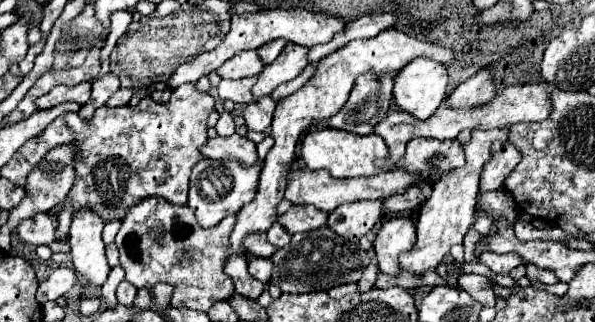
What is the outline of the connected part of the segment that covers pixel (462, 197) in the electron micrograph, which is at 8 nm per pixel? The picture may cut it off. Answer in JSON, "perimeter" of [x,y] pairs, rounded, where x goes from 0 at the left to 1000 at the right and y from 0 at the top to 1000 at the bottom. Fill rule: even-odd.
{"perimeter":[[[824,401],[824,407],[793,407],[793,438],[780,457],[783,475],[783,512],[773,525],[756,531],[746,543],[726,587],[726,612],[713,630],[706,649],[703,674],[703,748],[699,767],[689,780],[676,786],[669,798],[672,835],[692,848],[692,854],[709,854],[716,842],[726,842],[739,823],[746,792],[756,780],[760,761],[776,755],[780,730],[797,693],[797,643],[800,643],[800,606],[803,606],[803,562],[807,562],[807,531],[813,506],[824,500],[824,450],[834,432],[854,432],[854,401]]]}

